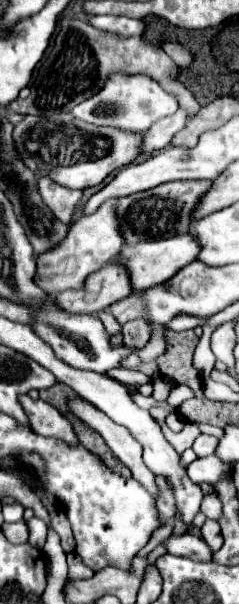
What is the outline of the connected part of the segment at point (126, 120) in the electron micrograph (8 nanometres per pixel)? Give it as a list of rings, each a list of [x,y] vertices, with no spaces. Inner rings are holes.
[[[110,74],[100,92],[92,98],[80,102],[72,108],[72,114],[84,122],[98,126],[116,126],[132,132],[146,132],[156,120],[166,118],[178,110],[176,96],[164,92],[160,84],[148,76],[130,76],[130,74]]]

